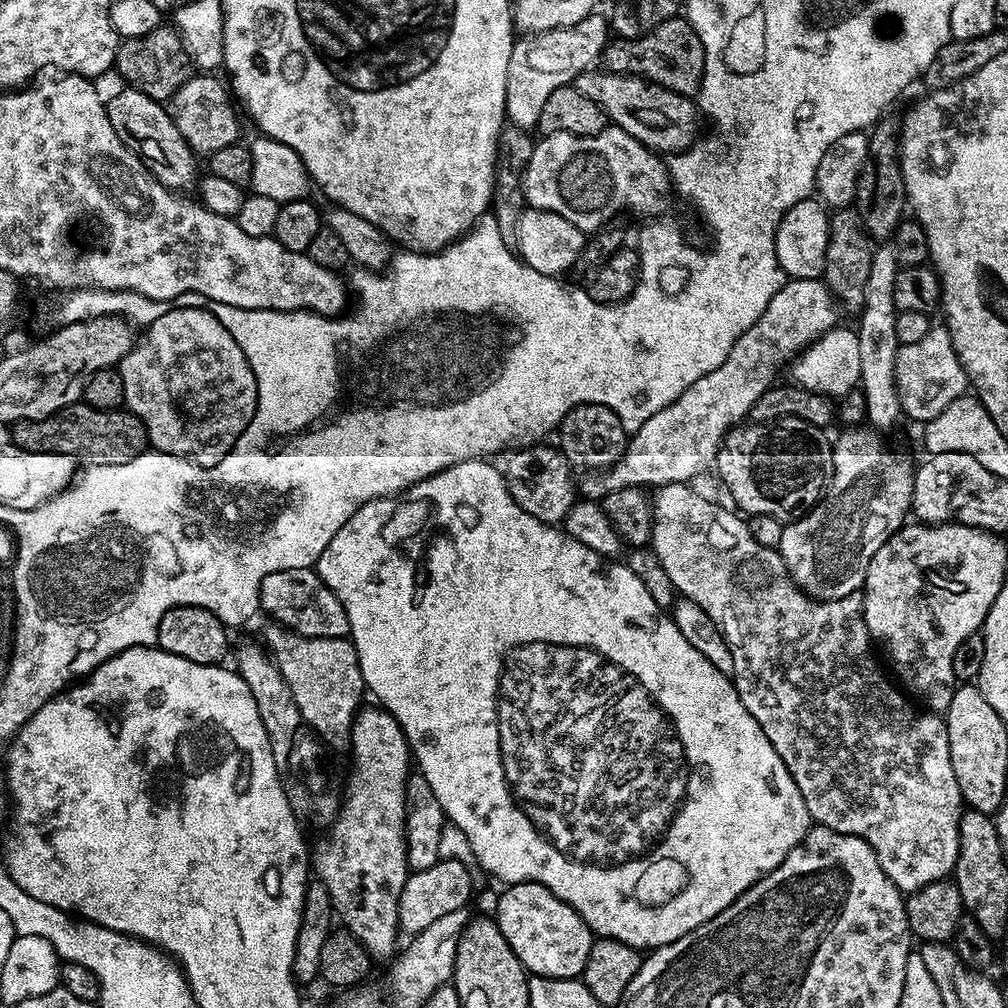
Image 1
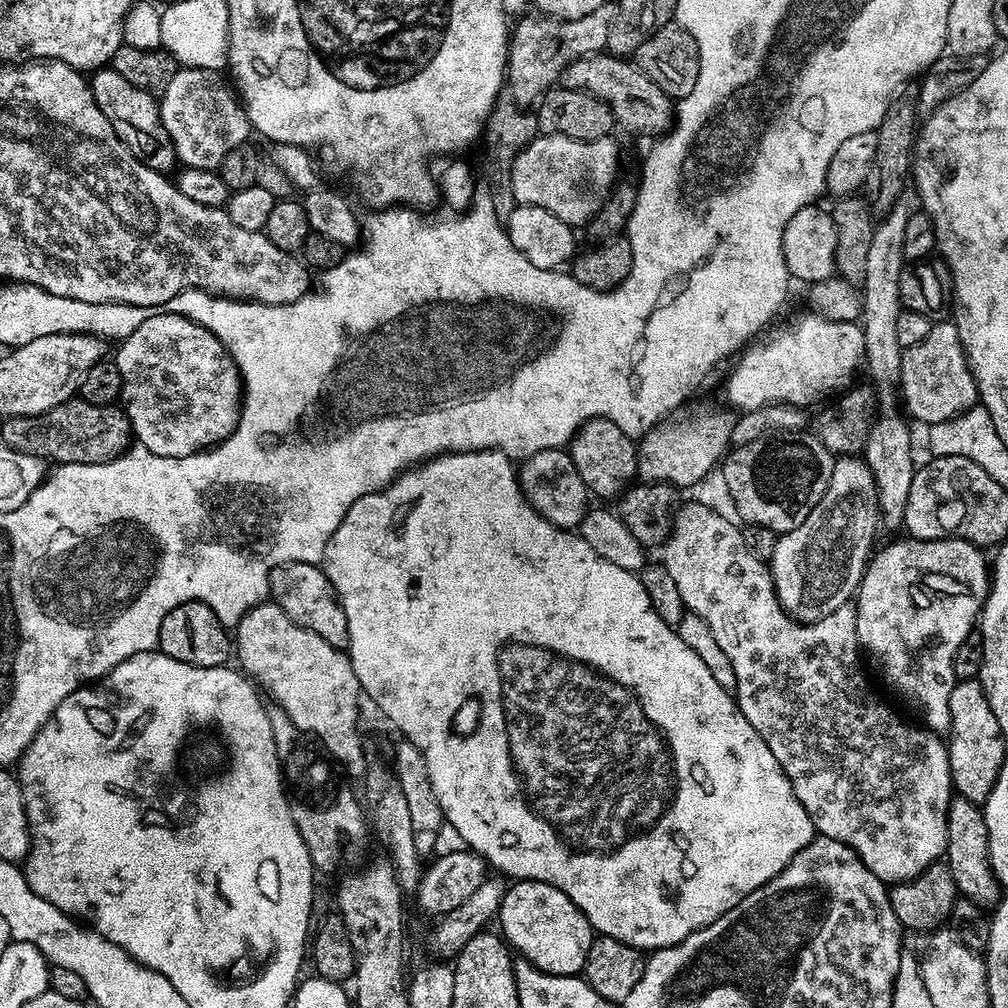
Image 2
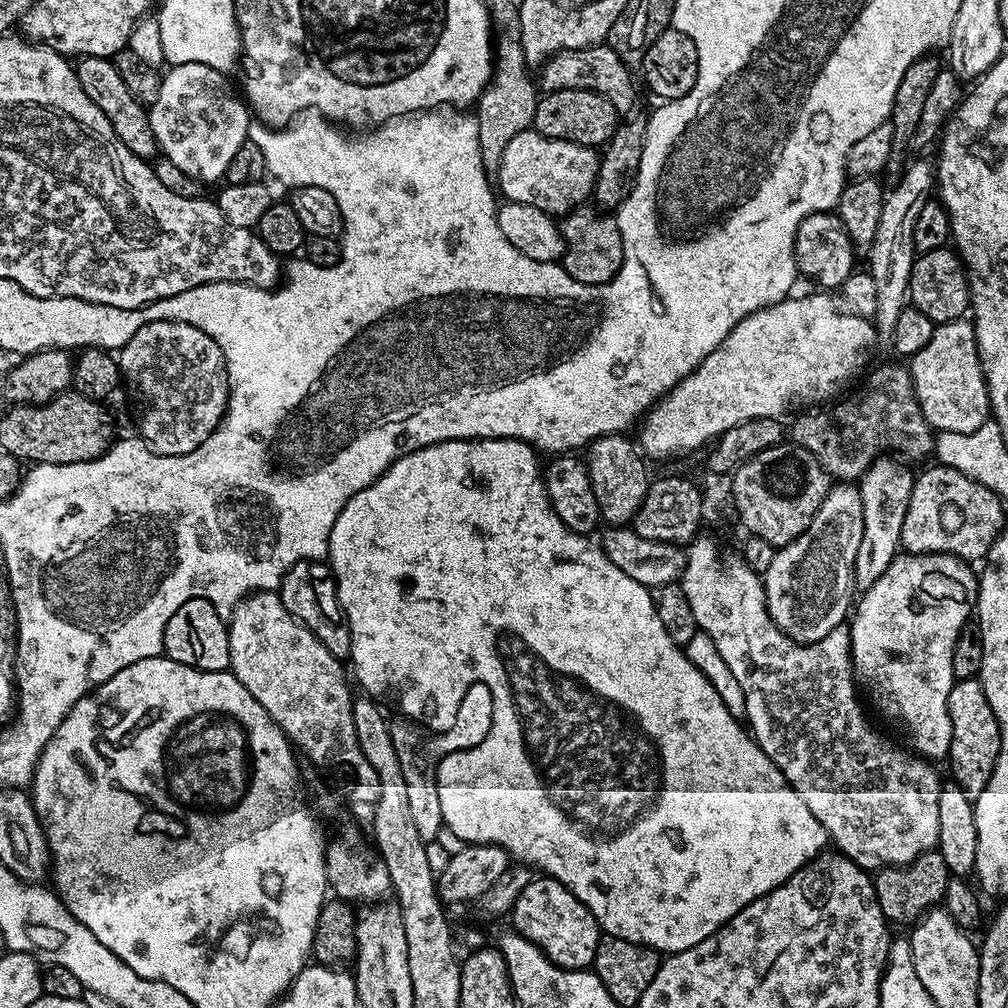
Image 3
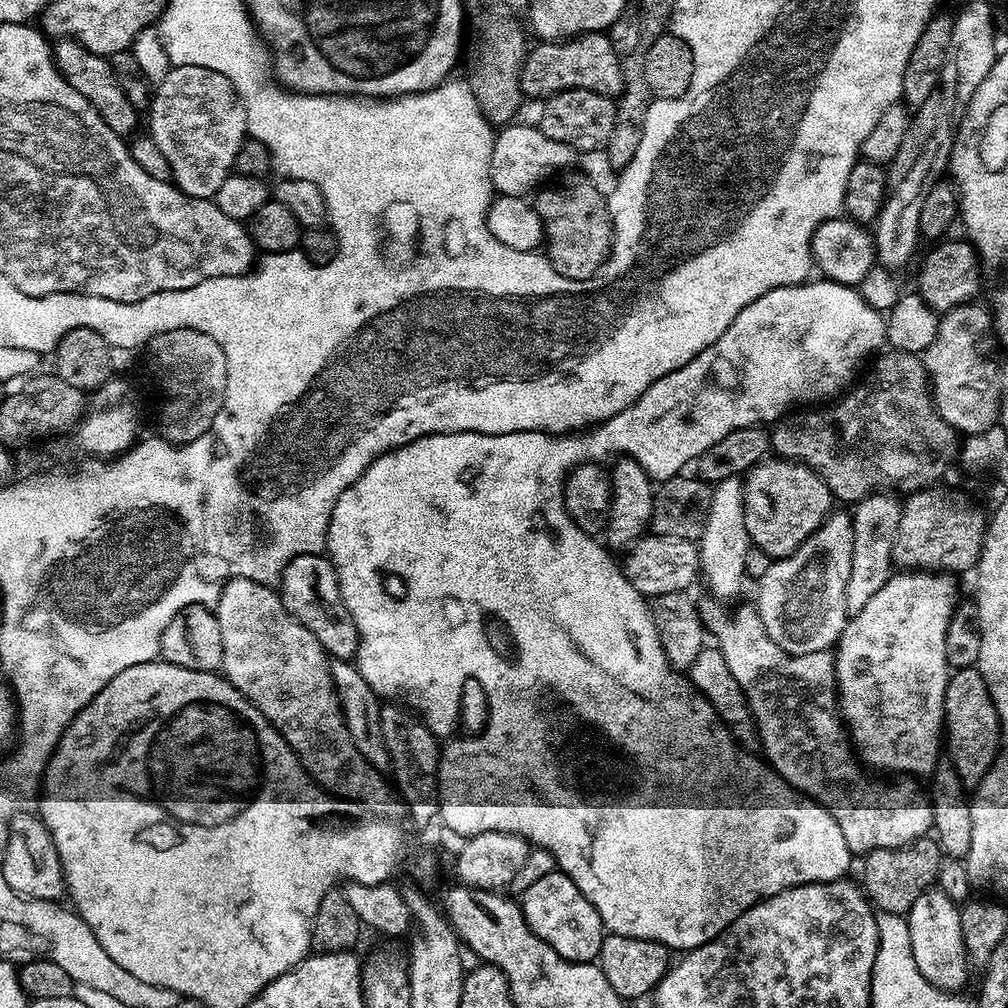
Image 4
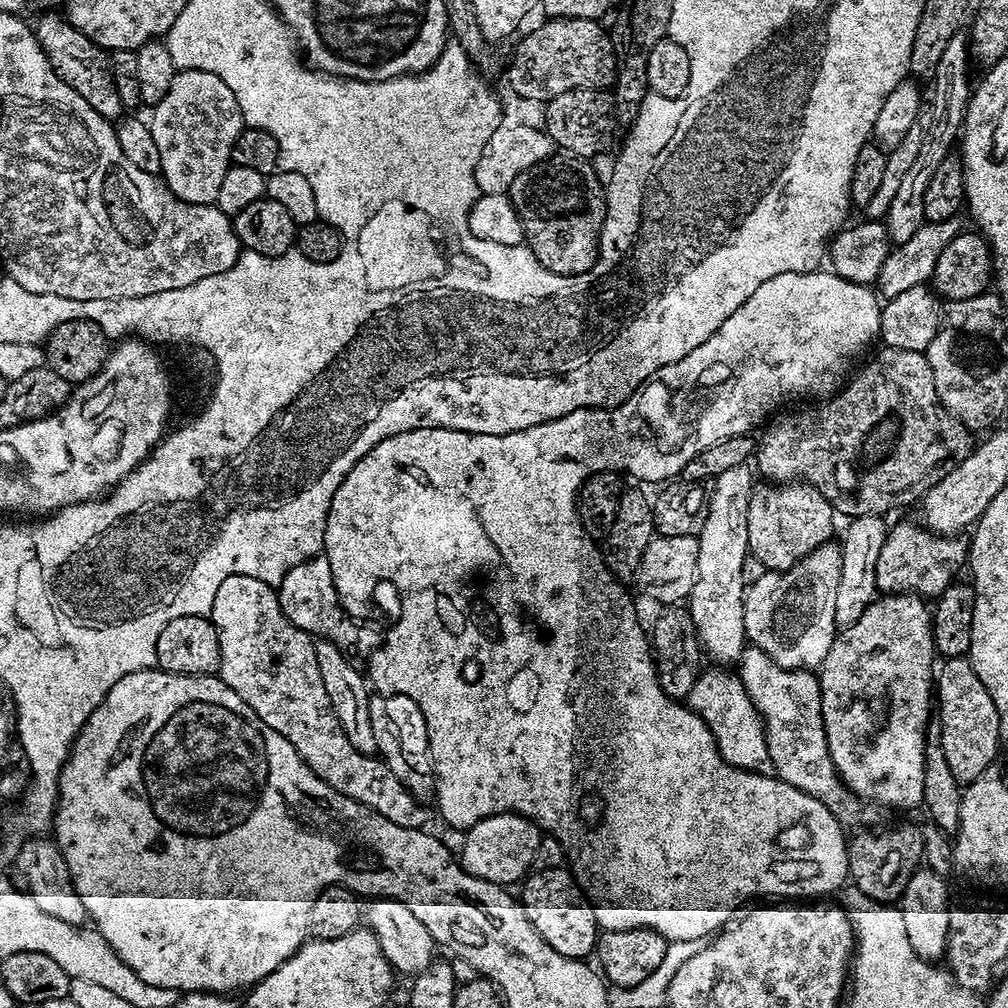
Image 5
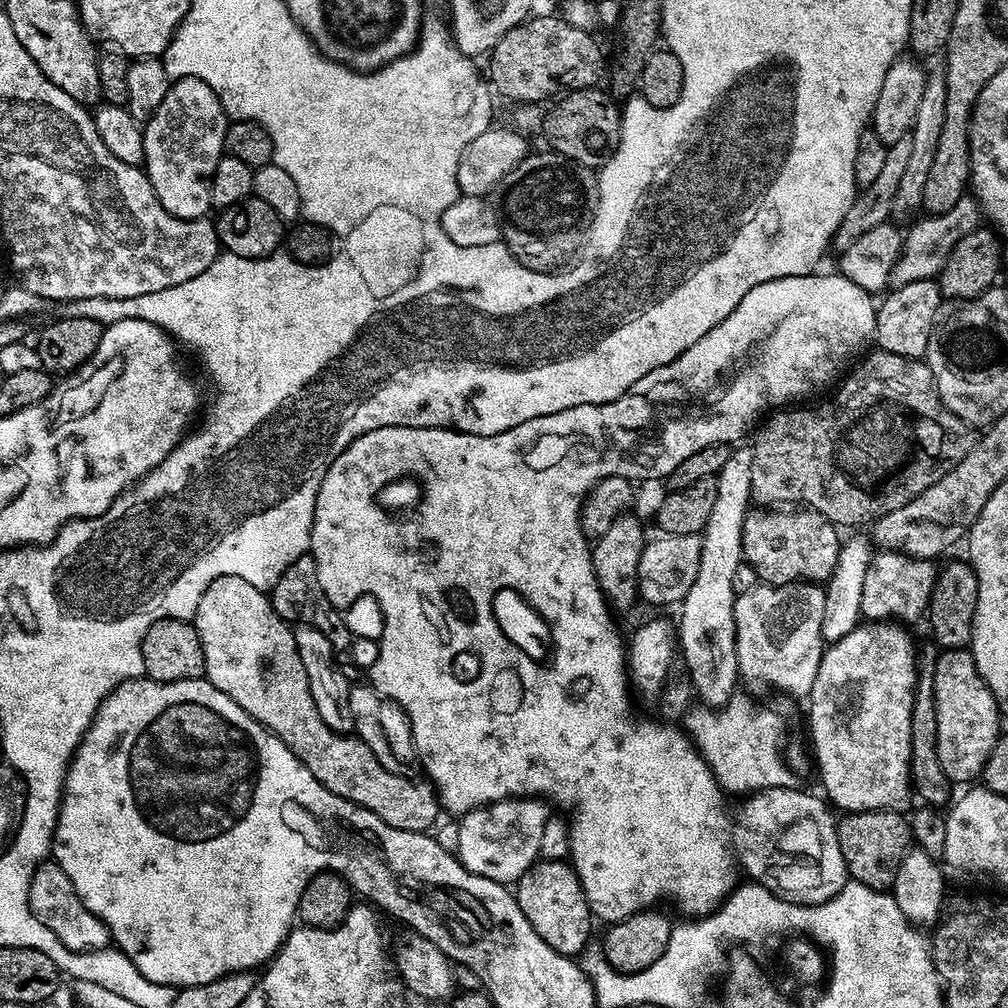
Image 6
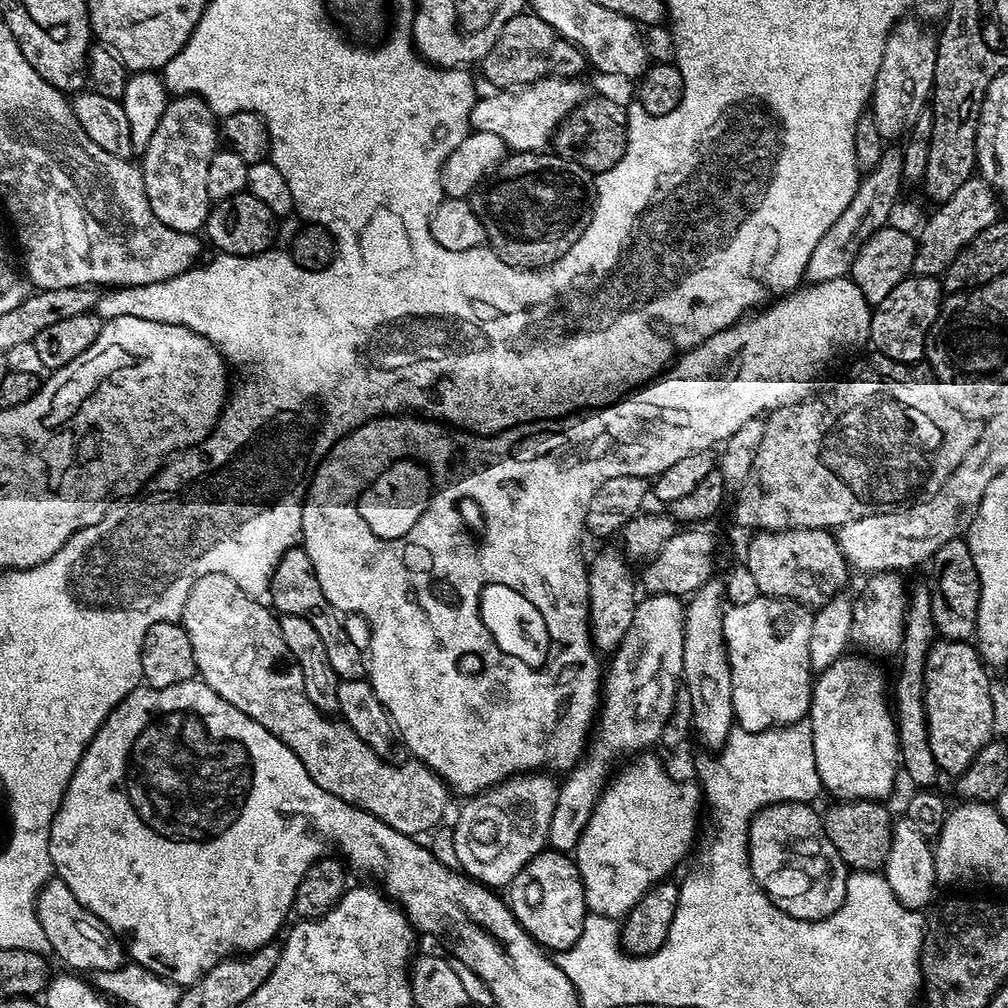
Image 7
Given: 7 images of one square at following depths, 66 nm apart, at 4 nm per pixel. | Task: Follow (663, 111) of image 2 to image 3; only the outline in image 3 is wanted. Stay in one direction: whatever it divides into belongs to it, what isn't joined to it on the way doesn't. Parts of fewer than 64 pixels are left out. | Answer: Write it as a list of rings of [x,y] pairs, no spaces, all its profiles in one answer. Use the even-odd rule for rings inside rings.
[[[607,43],[560,52],[557,56],[550,57],[539,72],[538,84],[544,92],[557,92],[567,88],[590,90],[606,98],[610,106],[616,108],[617,113],[628,114],[633,111],[632,103],[636,100],[636,84],[632,81],[633,69],[624,64],[622,58],[618,58],[618,54]]]

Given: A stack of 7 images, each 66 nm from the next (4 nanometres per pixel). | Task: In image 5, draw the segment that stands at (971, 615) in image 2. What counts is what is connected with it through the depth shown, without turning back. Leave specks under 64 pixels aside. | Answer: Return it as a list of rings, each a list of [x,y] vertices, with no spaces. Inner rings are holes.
[[[884,594],[873,599],[868,608],[848,628],[840,628],[836,633],[836,641],[830,646],[826,658],[819,666],[818,679],[820,682],[820,710],[824,733],[828,743],[828,753],[836,767],[839,776],[848,791],[859,796],[861,801],[871,802],[877,806],[888,808],[917,808],[923,805],[922,778],[924,777],[924,735],[928,732],[930,717],[934,712],[934,665],[938,660],[936,643],[932,640],[932,612],[923,599],[915,594]]]

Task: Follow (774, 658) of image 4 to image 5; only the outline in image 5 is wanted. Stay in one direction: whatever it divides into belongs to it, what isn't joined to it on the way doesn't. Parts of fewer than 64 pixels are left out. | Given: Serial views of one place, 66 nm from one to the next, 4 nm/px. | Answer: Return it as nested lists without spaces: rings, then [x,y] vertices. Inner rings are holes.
[[[748,646],[740,655],[738,675],[750,702],[764,721],[768,759],[771,767],[776,767],[775,775],[784,783],[818,798],[818,802],[825,804],[845,829],[864,830],[876,826],[881,809],[871,802],[862,802],[859,796],[845,788],[836,775],[824,733],[817,673],[782,668],[762,650]]]

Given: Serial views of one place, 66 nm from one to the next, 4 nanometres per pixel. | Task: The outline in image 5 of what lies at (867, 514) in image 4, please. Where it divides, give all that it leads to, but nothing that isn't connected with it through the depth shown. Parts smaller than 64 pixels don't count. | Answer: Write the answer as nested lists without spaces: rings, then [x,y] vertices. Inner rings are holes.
[[[858,516],[847,521],[844,540],[839,541],[842,554],[842,574],[838,578],[838,590],[834,594],[834,618],[840,628],[848,628],[867,610],[877,595],[876,571],[878,554],[888,537],[889,525],[884,516]]]

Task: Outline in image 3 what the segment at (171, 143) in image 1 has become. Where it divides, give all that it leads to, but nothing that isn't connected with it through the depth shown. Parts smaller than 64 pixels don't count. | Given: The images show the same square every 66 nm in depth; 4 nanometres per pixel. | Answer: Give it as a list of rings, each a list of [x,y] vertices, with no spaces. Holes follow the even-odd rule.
[[[81,56],[75,65],[76,77],[79,85],[86,92],[86,96],[106,118],[114,128],[115,136],[124,146],[140,159],[151,159],[153,153],[157,153],[158,147],[149,124],[147,109],[141,101],[136,100],[133,93],[126,86],[124,79],[118,74],[115,63],[102,56]]]

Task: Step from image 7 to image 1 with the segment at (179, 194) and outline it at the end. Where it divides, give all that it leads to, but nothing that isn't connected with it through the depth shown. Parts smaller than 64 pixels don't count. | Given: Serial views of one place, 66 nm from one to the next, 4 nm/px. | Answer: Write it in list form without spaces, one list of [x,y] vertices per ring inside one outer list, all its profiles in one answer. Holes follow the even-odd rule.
[[[196,74],[189,77],[172,99],[172,115],[183,138],[197,155],[211,156],[216,151],[239,141],[240,124],[232,106],[233,99],[227,87],[212,74]]]

